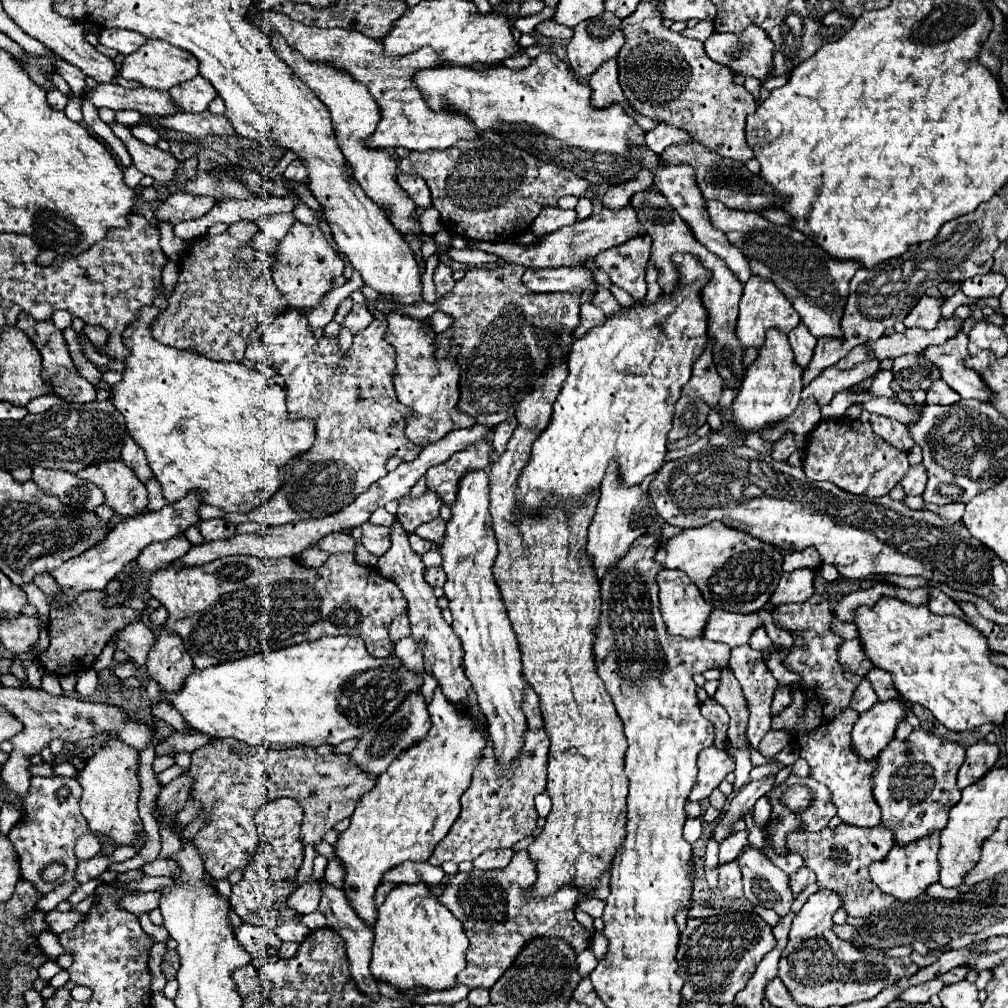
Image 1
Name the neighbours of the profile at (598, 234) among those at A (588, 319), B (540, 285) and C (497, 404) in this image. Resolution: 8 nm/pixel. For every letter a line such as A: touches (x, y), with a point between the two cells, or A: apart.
A: apart
B: touches (554, 267)
C: touches (515, 263)

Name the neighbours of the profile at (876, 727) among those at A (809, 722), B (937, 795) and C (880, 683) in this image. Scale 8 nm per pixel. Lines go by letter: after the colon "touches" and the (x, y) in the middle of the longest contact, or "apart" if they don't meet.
A: touches (851, 744)
B: touches (884, 747)
C: touches (896, 699)

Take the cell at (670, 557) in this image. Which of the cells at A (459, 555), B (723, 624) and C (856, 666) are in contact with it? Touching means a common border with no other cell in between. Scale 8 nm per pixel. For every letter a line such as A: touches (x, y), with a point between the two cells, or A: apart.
A: apart
B: touches (734, 611)
C: apart

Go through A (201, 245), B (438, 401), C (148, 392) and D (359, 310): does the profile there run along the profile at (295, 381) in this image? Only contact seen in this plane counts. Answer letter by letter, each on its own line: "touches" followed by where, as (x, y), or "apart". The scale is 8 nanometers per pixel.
A: touches (258, 327)
B: touches (395, 390)
C: touches (298, 455)
D: touches (364, 327)

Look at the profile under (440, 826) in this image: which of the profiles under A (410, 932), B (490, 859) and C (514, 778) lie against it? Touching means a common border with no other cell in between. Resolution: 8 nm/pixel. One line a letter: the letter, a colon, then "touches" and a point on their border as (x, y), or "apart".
A: touches (376, 919)
B: apart
C: touches (461, 796)

